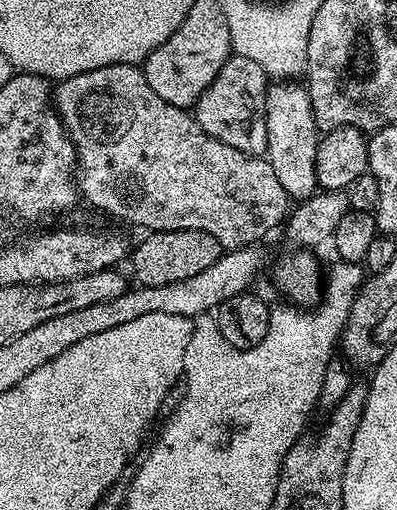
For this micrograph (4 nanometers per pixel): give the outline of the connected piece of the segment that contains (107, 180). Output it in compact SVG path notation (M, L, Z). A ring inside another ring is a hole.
M113 64L62 79L54 87L53 105L75 145L77 185L82 201L131 226L144 226L147 232L209 232L219 247L228 251L262 243L262 238L270 230L278 226L280 229L288 217L287 193L266 157L237 152L237 148L213 140L184 107L161 100L149 88L149 80L145 80L138 65Z

